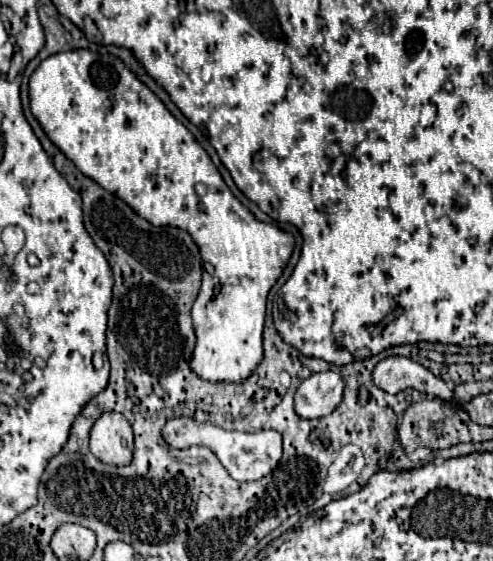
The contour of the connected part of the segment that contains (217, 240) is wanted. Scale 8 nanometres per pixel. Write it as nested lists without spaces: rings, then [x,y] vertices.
[[[71,49],[49,55],[29,79],[31,113],[47,137],[81,173],[121,197],[139,217],[153,225],[171,225],[191,233],[203,259],[203,283],[193,303],[197,345],[191,369],[207,381],[243,381],[263,359],[261,333],[269,289],[281,277],[295,237],[277,225],[263,223],[229,191],[221,173],[195,137],[169,113],[163,101],[115,55]]]

